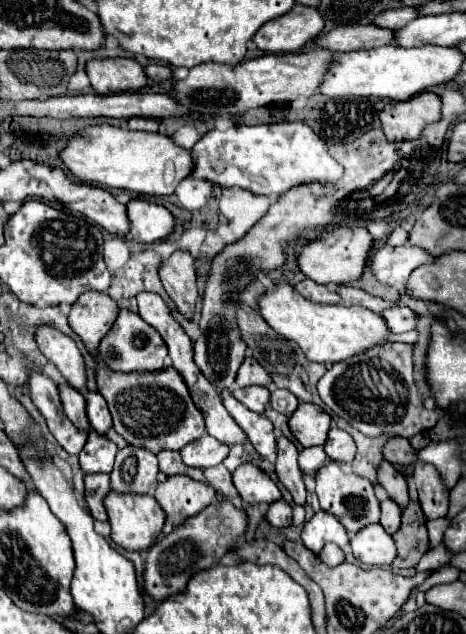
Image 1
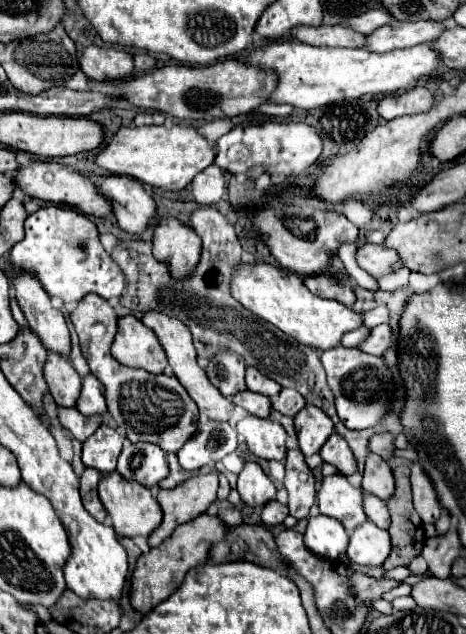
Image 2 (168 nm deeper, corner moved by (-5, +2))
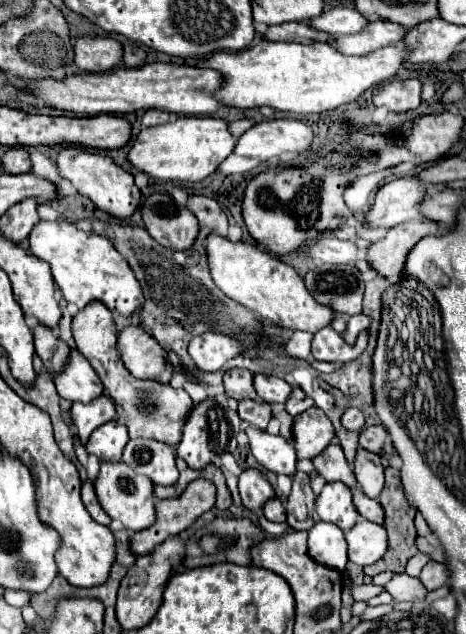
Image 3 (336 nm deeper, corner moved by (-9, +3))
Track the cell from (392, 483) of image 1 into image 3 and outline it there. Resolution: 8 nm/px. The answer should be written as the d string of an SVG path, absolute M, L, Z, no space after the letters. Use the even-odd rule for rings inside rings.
M357 448L353 474L355 474L355 480L361 484L363 492L369 498L377 498L381 494L385 478L383 478L381 460L377 458L377 454L373 454L369 450L363 450L363 448Z

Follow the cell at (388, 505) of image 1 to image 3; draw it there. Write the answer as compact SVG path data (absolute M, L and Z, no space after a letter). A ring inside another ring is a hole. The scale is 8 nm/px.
M355 490L355 492L353 492L353 504L355 504L357 512L359 512L365 520L375 522L375 524L383 524L385 514L383 514L383 508L381 508L381 504L379 504L377 500L367 498L361 490Z

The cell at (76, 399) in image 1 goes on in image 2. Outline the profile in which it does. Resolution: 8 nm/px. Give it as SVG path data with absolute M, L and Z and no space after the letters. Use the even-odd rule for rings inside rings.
M55 353L47 355L45 381L57 405L77 407L77 399L81 395L81 377L67 357L55 357Z

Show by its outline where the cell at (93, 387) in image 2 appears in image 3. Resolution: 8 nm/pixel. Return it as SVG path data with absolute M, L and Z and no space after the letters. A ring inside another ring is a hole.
M79 350L69 352L65 368L53 376L57 394L71 402L89 402L103 394L103 384Z

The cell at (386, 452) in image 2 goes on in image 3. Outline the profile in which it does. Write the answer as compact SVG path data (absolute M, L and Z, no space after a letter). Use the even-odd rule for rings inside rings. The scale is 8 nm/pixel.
M375 424L375 426L367 426L359 432L359 446L369 450L369 452L375 452L375 454L381 454L381 446L387 438L387 432L381 424Z

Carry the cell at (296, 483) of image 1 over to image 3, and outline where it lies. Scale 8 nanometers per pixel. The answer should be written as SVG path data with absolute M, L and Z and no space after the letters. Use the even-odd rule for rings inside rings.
M305 472L293 476L293 490L287 500L287 524L293 530L309 530L315 524L315 494Z

